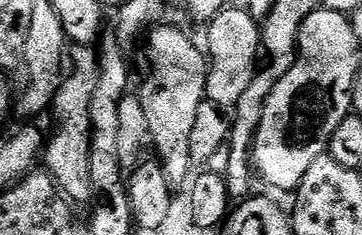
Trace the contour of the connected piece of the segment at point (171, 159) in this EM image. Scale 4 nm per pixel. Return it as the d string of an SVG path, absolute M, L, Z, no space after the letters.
M156 26L150 32L151 72L148 73L143 88L138 88L137 94L145 109L145 118L149 120L150 146L153 151L155 147L154 154L163 165L167 182L178 185L183 182L186 184L193 171L189 157L189 136L193 120L197 117L197 105L204 103L207 94L209 60L200 44L198 47L181 28L163 26Z

